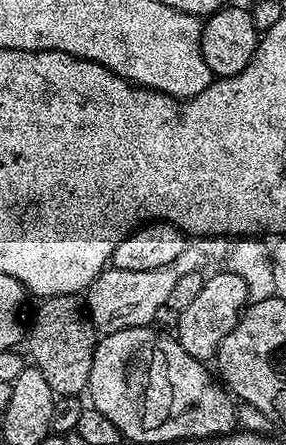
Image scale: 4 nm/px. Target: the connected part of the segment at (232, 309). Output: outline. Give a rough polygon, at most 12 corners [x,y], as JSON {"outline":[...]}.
{"outline":[[212,272],[174,337],[208,364],[249,305],[247,282]]}

